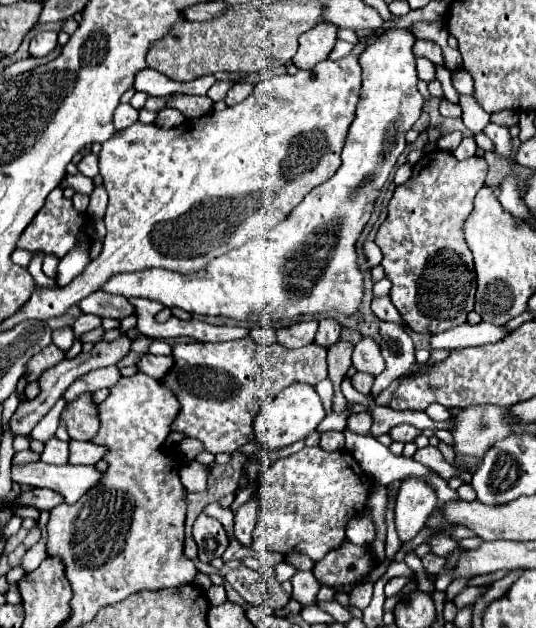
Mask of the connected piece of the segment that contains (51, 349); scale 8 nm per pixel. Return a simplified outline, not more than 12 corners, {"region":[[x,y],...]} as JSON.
{"region":[[46,346],[42,354],[28,362],[28,378],[32,372],[42,372],[64,360],[64,352]]}

